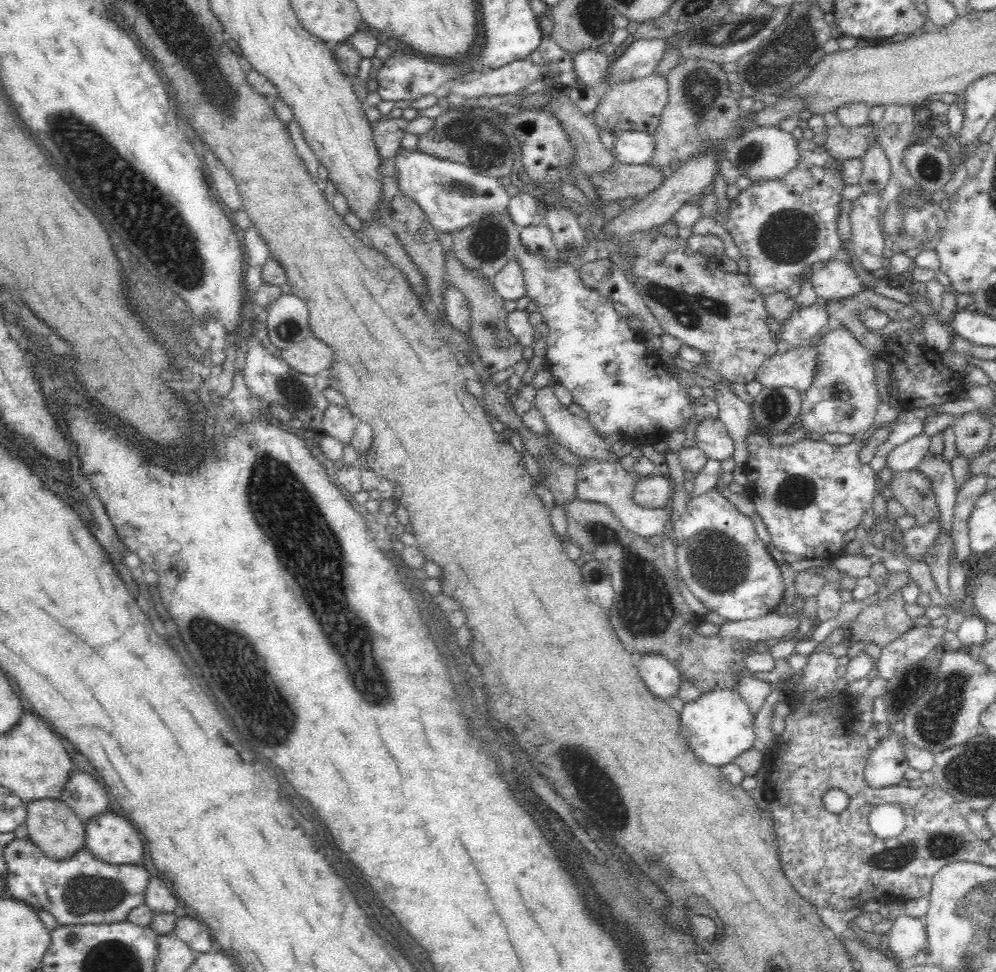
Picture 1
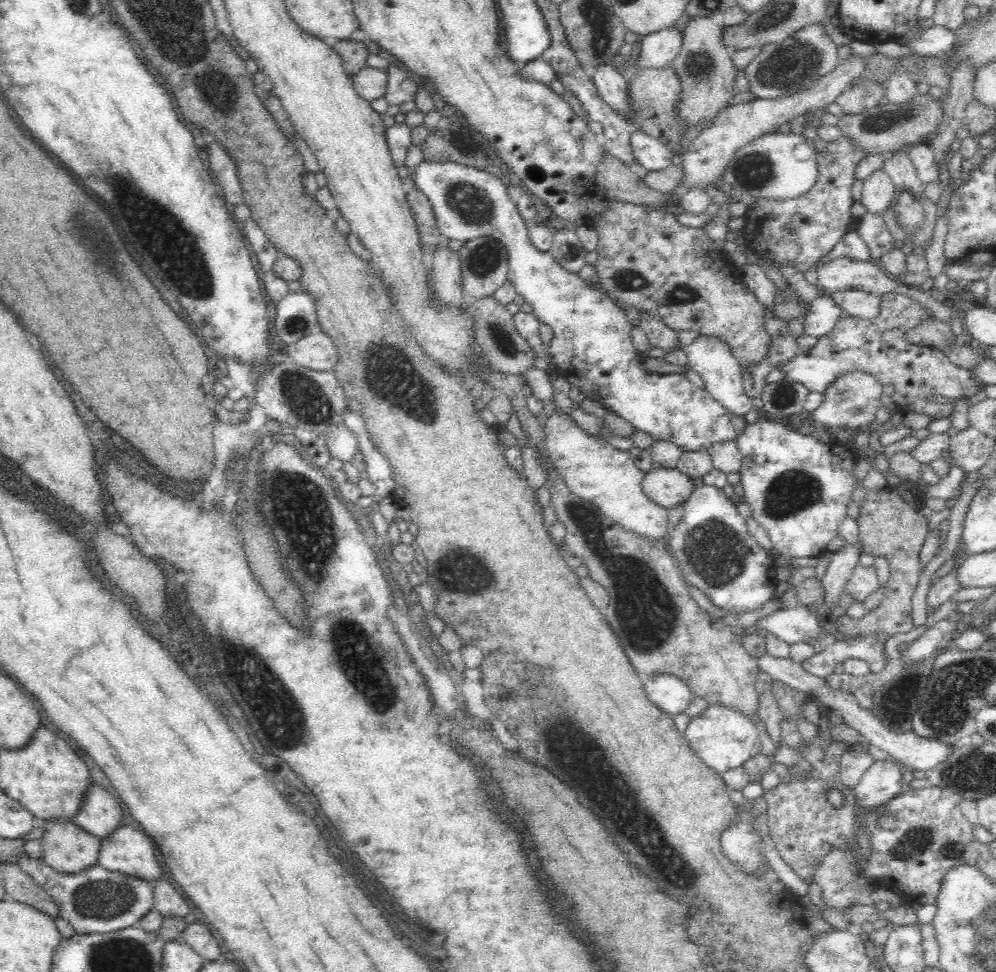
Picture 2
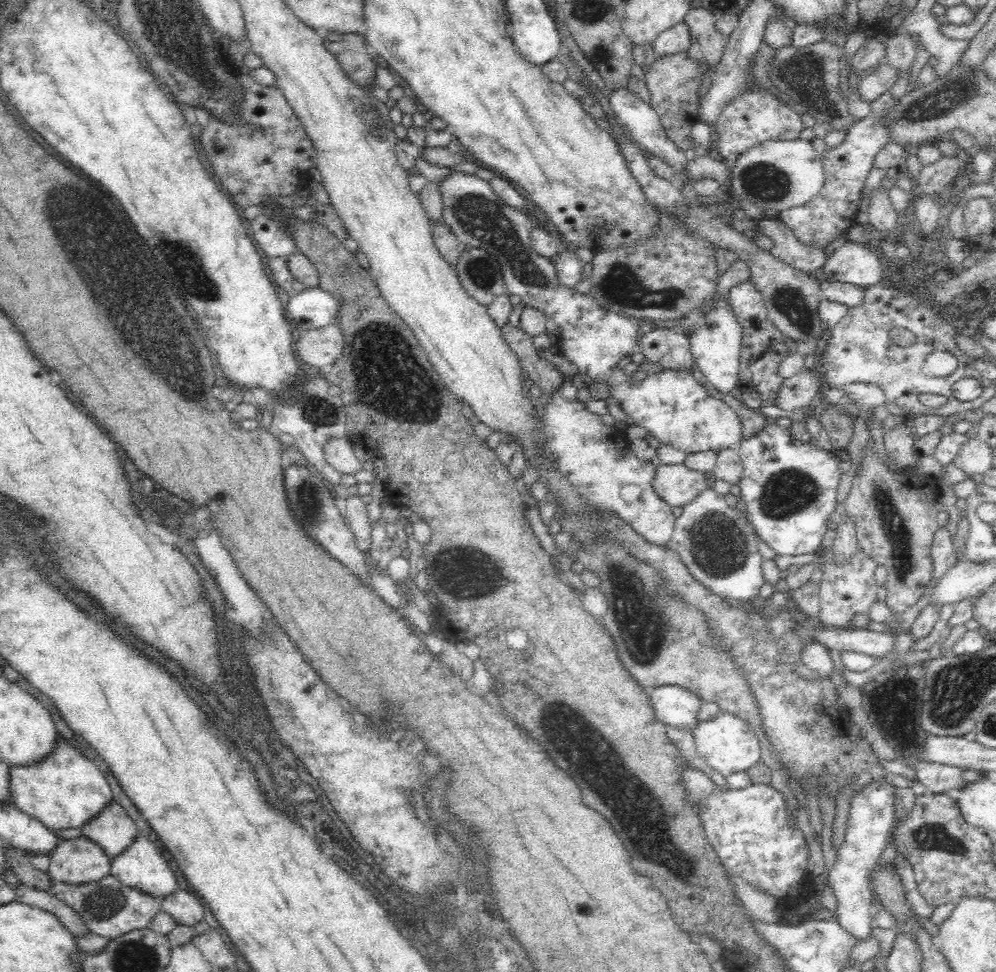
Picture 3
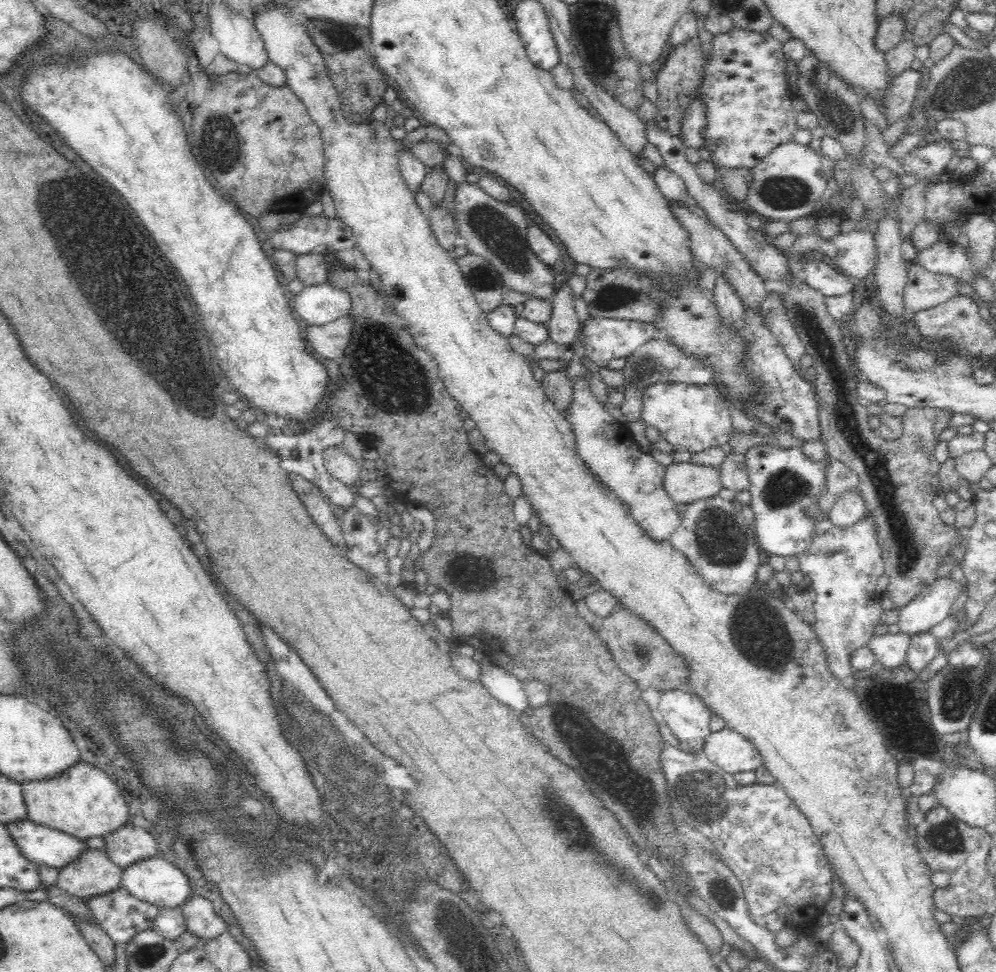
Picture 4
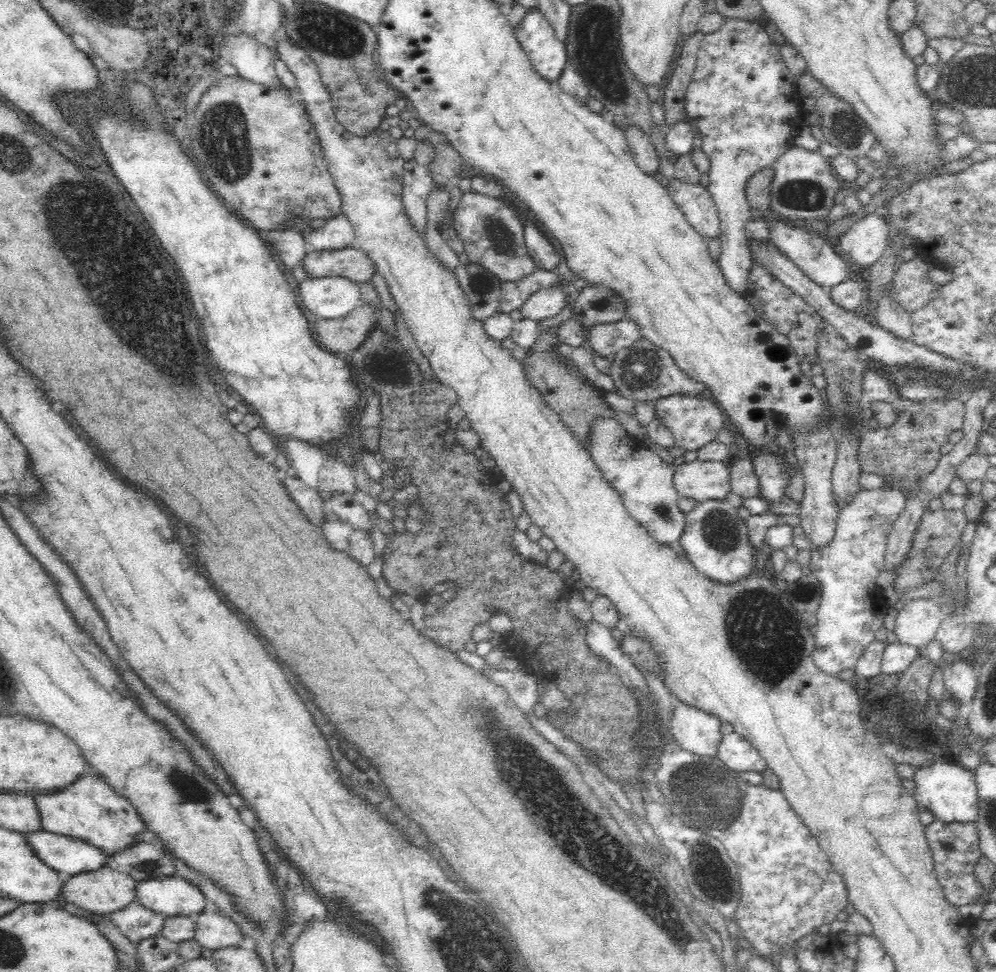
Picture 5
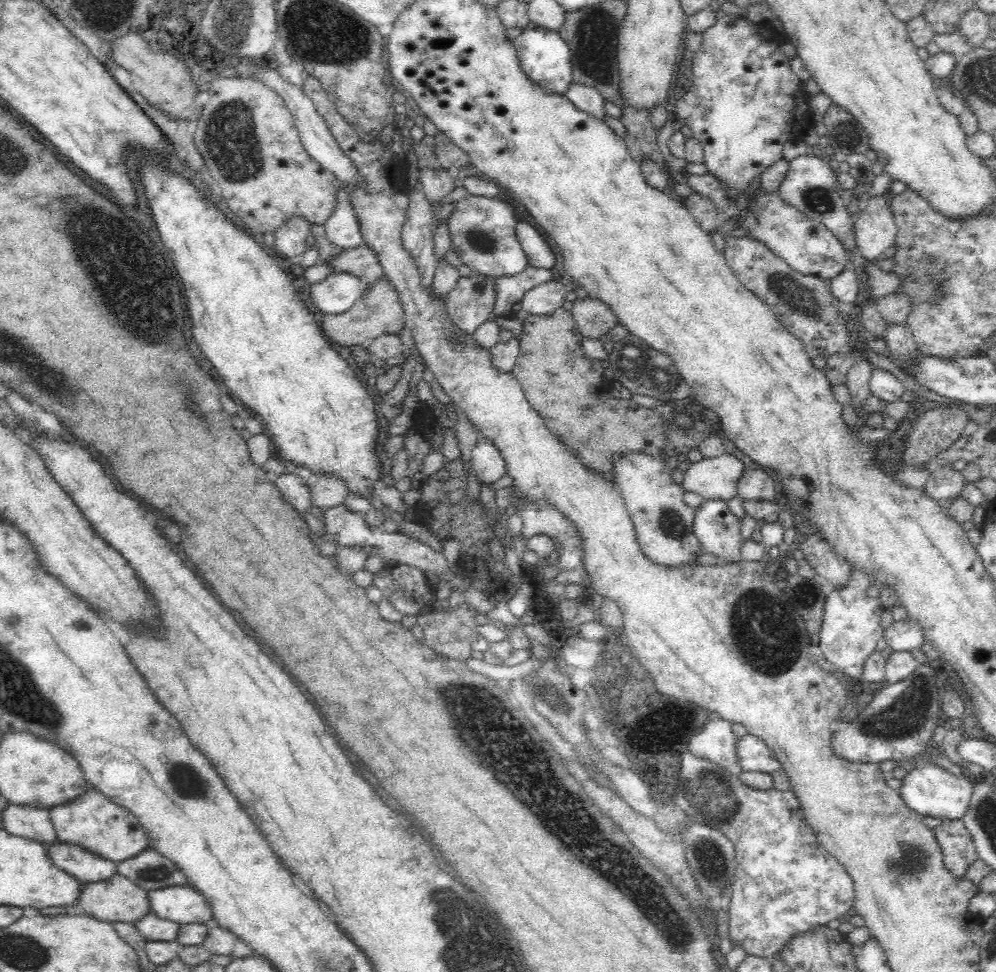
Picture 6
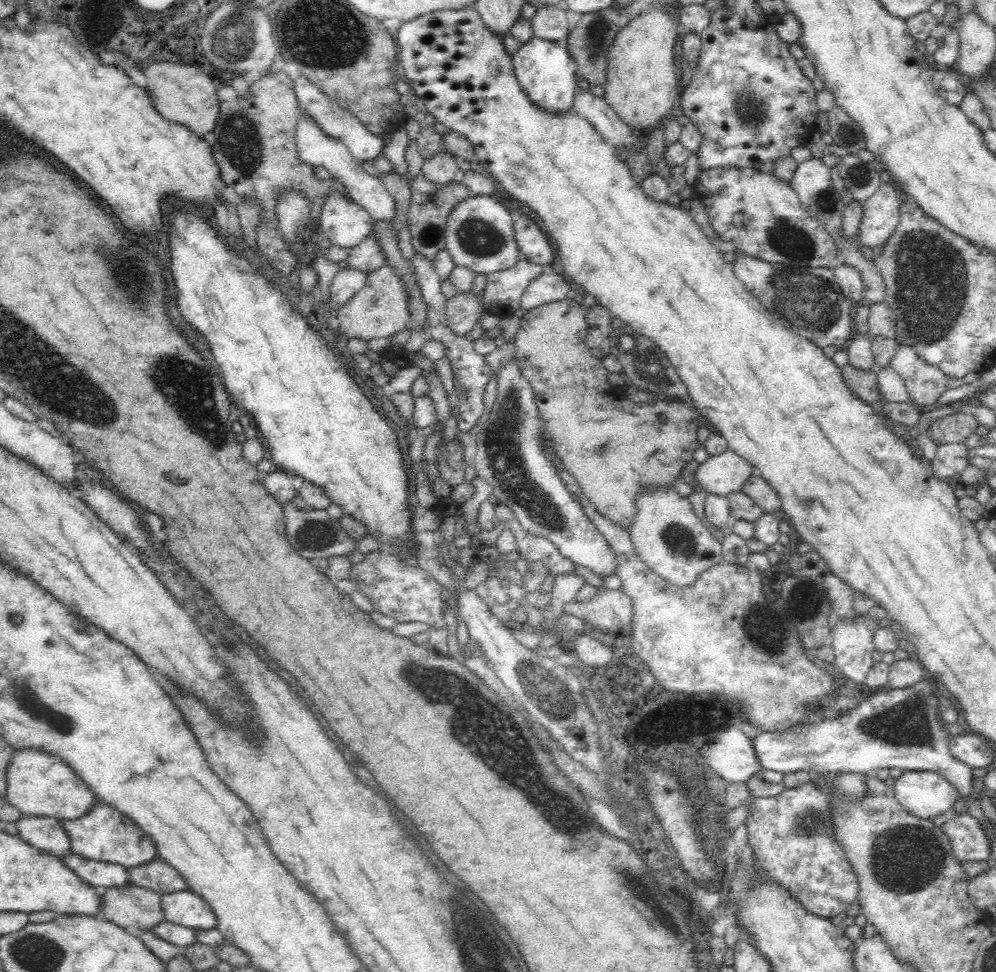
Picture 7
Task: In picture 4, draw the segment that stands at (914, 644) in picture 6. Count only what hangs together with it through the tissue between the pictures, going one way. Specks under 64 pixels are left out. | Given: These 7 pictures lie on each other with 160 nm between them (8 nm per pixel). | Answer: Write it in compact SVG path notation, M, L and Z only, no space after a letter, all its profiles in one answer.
M947 577L937 578L906 606L899 609L899 632L908 636L920 636L931 632L948 614L957 593L957 584Z

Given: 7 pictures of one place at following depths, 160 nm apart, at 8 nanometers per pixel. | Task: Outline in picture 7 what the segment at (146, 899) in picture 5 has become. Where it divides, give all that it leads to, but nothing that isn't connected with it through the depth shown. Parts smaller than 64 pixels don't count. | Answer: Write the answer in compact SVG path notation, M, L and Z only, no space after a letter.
M190 890L162 895L162 909L166 921L191 929L209 931L218 924L213 908Z

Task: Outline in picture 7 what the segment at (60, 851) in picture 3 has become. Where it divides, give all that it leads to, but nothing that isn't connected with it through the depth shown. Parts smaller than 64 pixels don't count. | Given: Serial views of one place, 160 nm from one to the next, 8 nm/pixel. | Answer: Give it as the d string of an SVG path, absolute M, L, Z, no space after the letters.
M134 884L102 890L102 918L129 931L152 930L166 920L162 895Z

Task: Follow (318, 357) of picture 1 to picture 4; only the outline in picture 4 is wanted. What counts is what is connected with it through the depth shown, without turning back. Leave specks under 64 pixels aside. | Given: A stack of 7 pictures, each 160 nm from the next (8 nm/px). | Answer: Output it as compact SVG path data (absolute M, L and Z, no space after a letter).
M349 313L322 326L310 324L306 328L305 340L315 356L334 359L346 350L356 322L355 317Z

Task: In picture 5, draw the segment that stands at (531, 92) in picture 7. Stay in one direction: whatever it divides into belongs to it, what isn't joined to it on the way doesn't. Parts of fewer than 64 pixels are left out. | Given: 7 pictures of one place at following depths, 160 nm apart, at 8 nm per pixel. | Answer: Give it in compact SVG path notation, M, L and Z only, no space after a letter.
M530 10L513 29L538 76L557 82L568 64L568 54L565 42L558 39L550 21L539 10Z

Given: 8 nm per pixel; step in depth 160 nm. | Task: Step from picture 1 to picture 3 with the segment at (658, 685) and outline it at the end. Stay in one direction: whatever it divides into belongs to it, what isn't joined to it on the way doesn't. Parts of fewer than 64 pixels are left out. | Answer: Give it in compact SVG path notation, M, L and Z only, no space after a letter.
M662 684L650 689L650 702L655 715L666 726L696 729L699 722L696 712L702 704L698 695L678 684Z

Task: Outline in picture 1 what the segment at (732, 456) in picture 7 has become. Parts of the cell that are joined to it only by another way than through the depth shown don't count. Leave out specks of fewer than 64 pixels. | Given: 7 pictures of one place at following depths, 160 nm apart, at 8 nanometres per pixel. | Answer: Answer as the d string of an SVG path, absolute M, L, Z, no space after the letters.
M659 473L640 478L633 488L633 499L642 508L669 506L672 482L669 476Z

